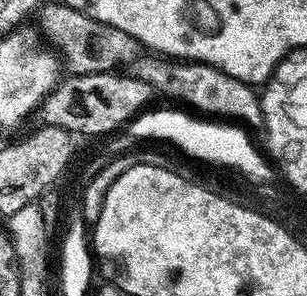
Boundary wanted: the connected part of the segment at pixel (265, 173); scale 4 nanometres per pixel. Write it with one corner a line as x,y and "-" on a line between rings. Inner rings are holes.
154,108
143,110
130,122
134,127
134,130
129,133
131,138
135,140
147,139
147,141
153,141
159,139
160,135
166,137
166,139
172,137
176,143
180,143
184,149
188,149
192,153
200,153
202,157
214,159
214,162
224,161
224,163
238,165
240,169
256,175
256,180
259,182
271,182
273,180
273,166
267,161
264,155
263,158
258,153
250,141
246,133
248,131
245,128
234,123
197,117
195,114
182,109
179,109
180,111
174,111
172,109
-
198,141
200,141
200,151
198,151

